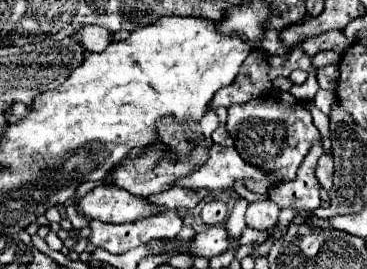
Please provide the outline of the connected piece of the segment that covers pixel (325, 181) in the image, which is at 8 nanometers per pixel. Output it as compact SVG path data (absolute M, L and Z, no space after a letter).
M322 155L320 161L318 161L318 167L316 167L316 177L320 181L320 185L330 191L332 189L332 177L334 177L334 163L332 163L332 157L330 155Z

